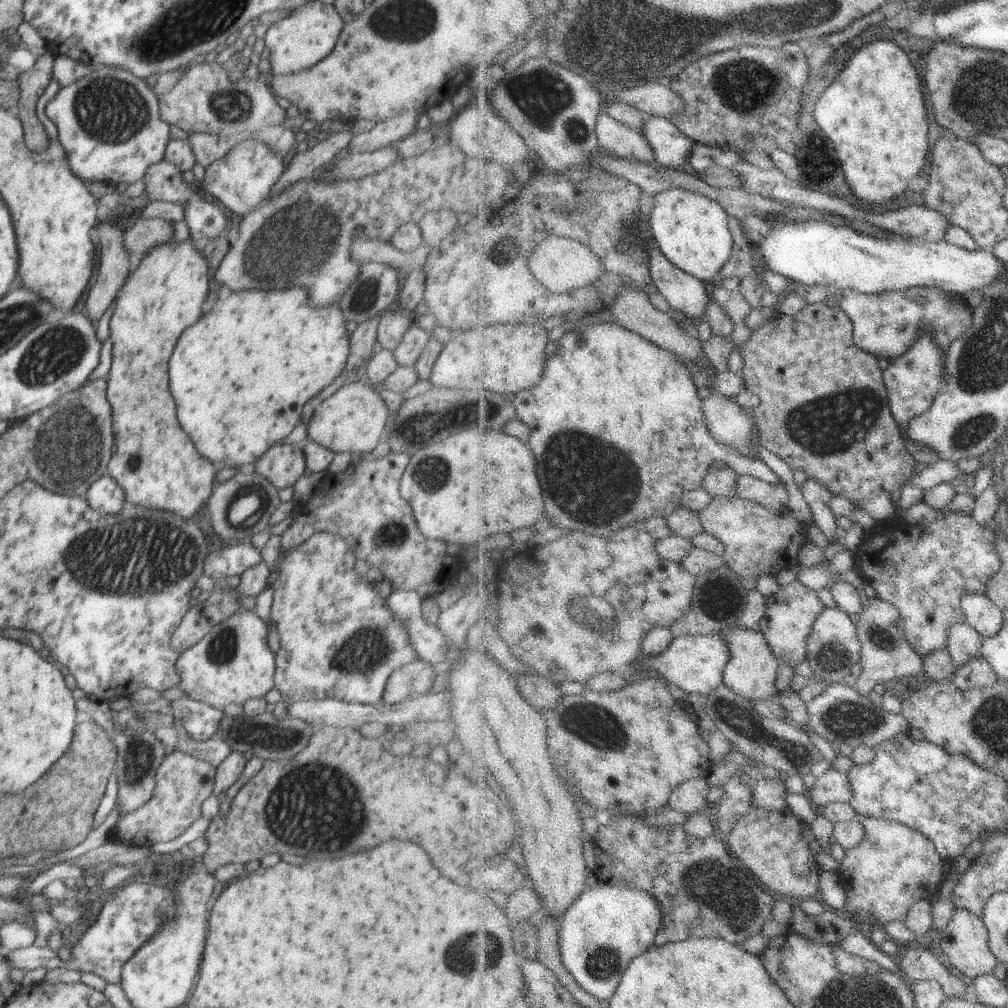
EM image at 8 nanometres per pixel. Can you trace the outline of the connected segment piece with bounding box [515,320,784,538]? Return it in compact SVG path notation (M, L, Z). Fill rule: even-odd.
M618 320L599 322L587 327L576 326L555 345L555 348L556 351L548 361L542 382L515 396L515 405L519 412L518 418L532 426L531 430L534 430L532 448L536 456L540 456L540 480L547 500L548 517L552 520L552 524L563 528L565 532L584 531L599 537L610 538L614 533L628 529L634 524L642 525L652 517L669 517L682 506L687 492L703 488L703 482L710 474L710 468L716 467L720 460L728 463L739 475L752 475L769 483L784 485L781 483L780 476L766 462L745 455L737 446L723 443L712 434L705 411L705 402L699 395L702 388L698 388L692 370L686 366L686 362L682 361L684 357L677 352L662 348L648 337L626 328Z

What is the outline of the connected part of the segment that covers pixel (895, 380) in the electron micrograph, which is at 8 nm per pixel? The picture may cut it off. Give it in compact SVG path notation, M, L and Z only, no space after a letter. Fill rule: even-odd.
M921 332L916 346L894 364L890 364L885 372L885 383L891 394L891 407L902 428L910 427L911 422L928 411L935 402L939 392L943 389L946 378L946 357L940 356L943 350L932 342L932 338Z

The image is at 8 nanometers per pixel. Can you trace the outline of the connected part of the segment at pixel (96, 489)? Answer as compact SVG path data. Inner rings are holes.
M101 476L91 483L85 498L90 508L101 513L116 514L124 506L124 492L110 476Z

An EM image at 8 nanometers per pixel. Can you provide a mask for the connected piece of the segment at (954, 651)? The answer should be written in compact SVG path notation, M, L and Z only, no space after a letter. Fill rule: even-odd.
M966 621L951 628L946 647L958 668L978 656L982 639L983 636Z

